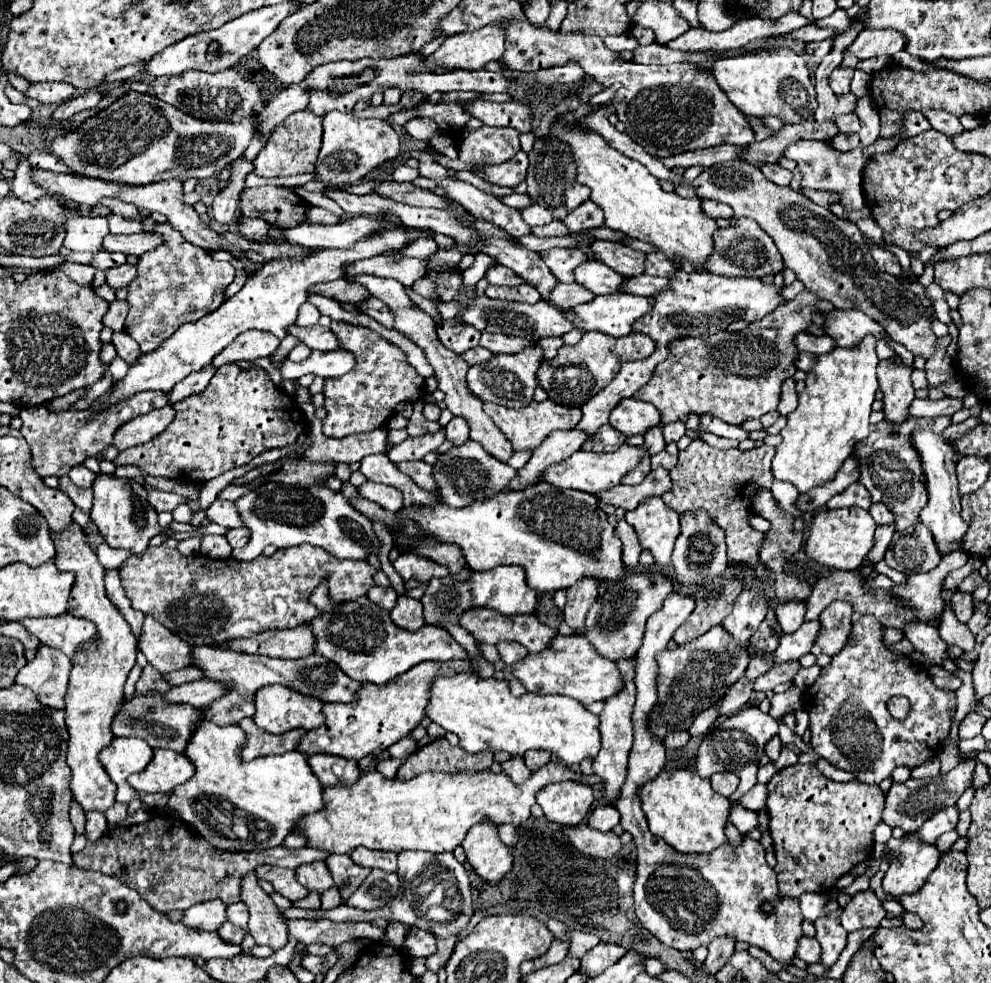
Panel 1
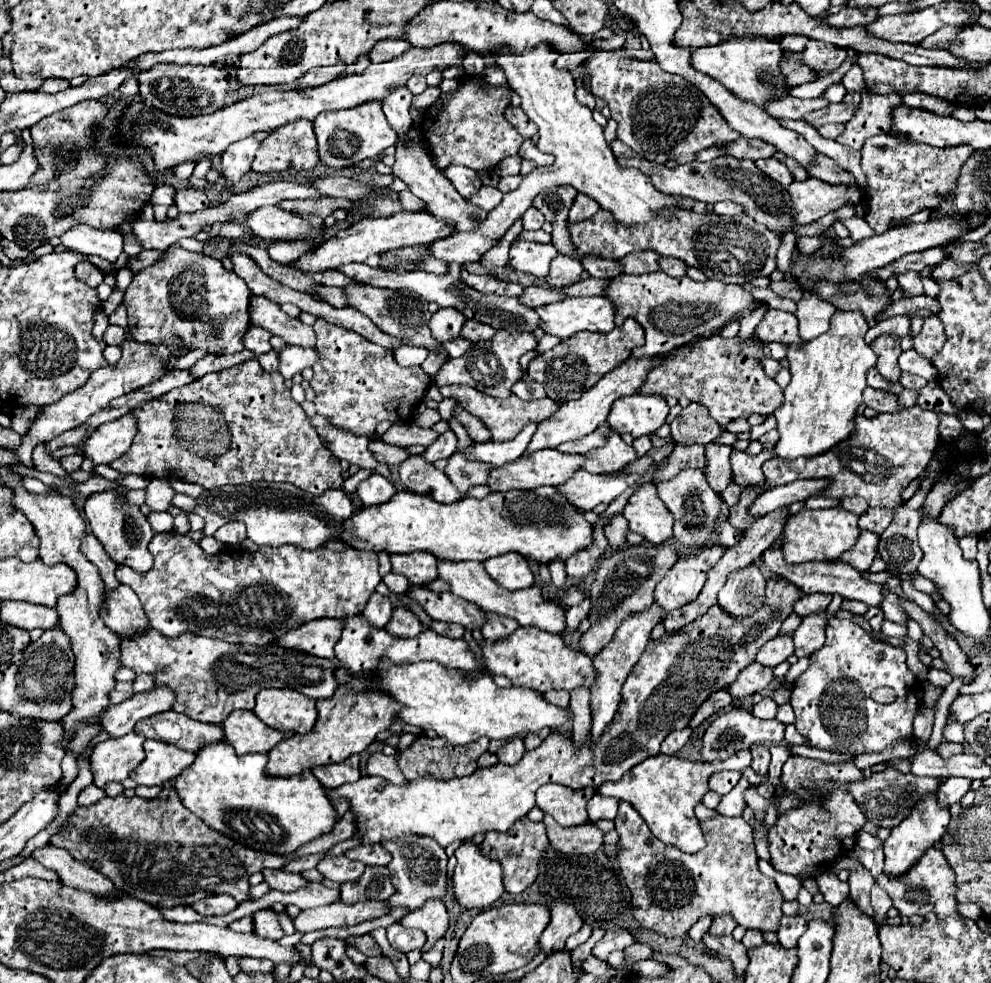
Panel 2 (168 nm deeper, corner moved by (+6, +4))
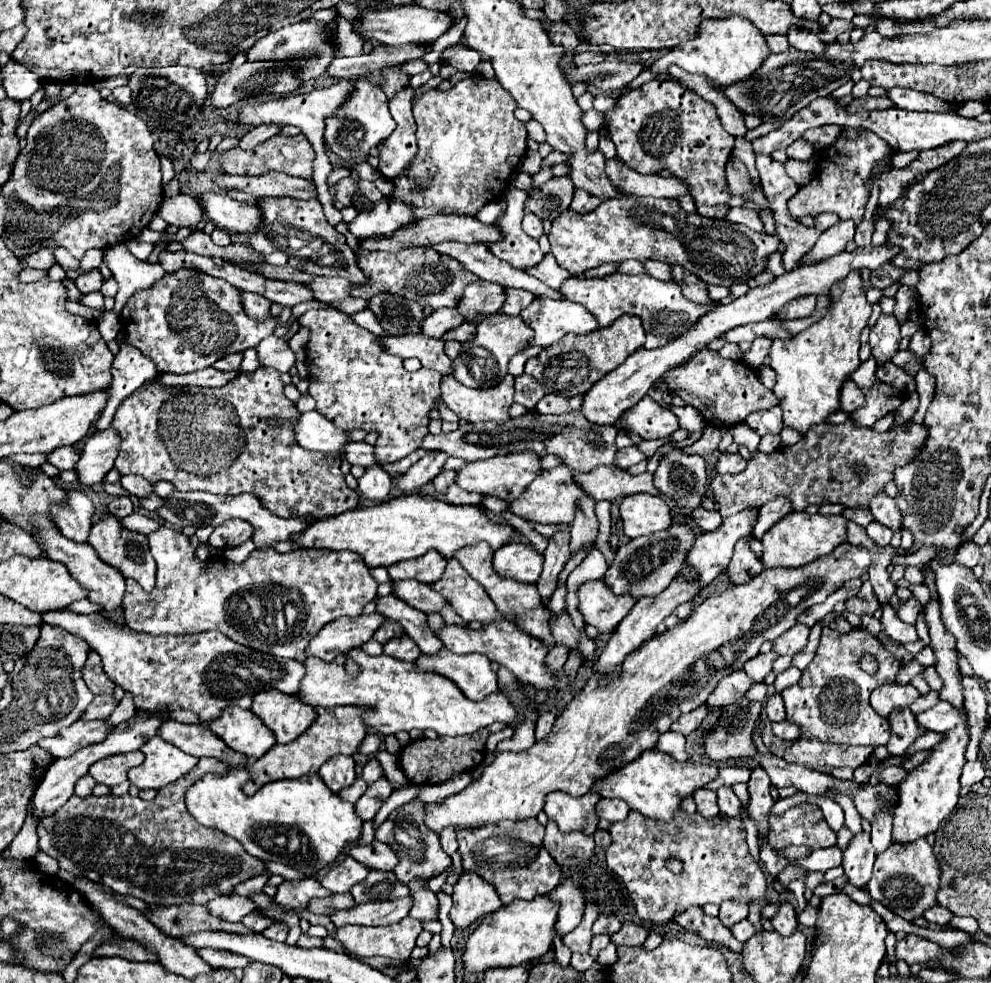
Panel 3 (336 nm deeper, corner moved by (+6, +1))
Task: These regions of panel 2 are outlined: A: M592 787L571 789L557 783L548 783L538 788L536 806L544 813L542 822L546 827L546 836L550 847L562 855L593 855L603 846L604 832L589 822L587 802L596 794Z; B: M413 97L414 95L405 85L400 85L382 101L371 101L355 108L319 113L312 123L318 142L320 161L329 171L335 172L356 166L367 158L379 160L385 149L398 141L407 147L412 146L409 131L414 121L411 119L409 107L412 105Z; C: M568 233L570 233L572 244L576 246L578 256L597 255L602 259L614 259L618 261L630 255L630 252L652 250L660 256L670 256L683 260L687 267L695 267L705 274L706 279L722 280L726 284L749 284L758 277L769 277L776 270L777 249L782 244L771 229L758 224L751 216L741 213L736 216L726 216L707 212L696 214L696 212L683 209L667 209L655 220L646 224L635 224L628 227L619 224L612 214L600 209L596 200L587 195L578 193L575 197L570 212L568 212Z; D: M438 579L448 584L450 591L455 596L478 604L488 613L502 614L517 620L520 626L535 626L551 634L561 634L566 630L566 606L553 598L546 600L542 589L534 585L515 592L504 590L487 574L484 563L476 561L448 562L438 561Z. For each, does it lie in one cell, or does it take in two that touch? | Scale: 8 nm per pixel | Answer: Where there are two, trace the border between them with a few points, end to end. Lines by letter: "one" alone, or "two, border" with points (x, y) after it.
A: two, border (544, 815), (550, 815), (563, 826), (588, 822)
B: two, border (380, 101), (382, 112), (398, 140)
C: two, border (600, 209), (586, 219), (568, 222)
D: one

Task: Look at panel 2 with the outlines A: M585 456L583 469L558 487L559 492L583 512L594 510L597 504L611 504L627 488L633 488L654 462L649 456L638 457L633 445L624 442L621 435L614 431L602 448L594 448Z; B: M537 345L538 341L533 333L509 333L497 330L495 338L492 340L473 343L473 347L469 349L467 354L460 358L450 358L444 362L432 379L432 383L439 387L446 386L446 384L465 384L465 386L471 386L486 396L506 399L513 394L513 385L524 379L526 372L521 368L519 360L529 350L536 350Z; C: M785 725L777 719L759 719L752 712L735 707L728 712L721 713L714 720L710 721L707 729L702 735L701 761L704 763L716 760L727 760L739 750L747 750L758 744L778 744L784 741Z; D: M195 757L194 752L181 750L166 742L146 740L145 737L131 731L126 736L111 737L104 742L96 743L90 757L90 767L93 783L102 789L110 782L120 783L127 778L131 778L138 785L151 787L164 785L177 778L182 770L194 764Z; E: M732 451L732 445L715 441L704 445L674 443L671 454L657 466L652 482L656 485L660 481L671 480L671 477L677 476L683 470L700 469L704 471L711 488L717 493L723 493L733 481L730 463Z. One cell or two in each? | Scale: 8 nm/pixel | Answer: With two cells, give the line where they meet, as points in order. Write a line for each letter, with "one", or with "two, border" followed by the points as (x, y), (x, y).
A: two, border (637, 457), (614, 473), (590, 473), (583, 470)
B: one
C: one
D: two, border (146, 740), (143, 743), (144, 757), (130, 772), (130, 777)
E: two, border (704, 444), (706, 458), (704, 470)

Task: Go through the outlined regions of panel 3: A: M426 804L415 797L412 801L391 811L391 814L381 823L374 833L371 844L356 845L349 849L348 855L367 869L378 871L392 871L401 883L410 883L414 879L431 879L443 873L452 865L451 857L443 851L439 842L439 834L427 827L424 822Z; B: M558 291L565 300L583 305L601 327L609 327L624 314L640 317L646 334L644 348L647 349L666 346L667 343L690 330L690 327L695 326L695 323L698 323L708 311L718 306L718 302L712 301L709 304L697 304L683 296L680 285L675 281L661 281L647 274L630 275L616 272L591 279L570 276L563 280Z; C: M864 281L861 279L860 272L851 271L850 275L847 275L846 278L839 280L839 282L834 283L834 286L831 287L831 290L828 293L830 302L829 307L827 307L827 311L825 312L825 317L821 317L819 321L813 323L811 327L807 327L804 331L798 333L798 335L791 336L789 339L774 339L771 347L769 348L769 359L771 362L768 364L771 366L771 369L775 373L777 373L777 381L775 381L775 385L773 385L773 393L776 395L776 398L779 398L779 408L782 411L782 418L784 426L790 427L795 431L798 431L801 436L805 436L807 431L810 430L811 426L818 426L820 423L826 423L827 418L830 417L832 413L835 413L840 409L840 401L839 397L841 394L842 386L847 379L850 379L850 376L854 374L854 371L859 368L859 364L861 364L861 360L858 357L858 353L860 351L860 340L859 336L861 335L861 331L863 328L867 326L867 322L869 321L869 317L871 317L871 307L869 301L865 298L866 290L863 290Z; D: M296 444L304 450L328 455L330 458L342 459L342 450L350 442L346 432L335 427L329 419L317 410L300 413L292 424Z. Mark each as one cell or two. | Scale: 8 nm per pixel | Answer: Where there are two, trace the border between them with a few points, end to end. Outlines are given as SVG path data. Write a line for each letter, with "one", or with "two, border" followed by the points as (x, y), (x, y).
A: two, border (374, 840), (384, 842), (396, 855), (398, 863), (393, 871)
B: one
C: one
D: one

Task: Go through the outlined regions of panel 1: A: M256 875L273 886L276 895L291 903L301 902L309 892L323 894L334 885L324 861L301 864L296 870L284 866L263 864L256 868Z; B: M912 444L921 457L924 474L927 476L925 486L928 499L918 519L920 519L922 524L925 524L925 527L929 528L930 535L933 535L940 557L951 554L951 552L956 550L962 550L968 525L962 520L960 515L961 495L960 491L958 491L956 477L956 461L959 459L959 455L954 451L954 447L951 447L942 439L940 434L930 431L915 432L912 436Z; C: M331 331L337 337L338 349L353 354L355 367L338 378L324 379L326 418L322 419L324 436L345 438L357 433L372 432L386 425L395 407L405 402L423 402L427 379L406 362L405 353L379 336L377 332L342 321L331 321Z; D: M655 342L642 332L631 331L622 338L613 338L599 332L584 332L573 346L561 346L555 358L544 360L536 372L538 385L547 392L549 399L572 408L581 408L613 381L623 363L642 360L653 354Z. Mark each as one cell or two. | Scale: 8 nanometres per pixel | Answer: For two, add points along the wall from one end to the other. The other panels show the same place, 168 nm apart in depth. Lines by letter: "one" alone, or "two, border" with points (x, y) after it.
A: two, border (296, 870), (297, 881), (308, 892)
B: one
C: one
D: one

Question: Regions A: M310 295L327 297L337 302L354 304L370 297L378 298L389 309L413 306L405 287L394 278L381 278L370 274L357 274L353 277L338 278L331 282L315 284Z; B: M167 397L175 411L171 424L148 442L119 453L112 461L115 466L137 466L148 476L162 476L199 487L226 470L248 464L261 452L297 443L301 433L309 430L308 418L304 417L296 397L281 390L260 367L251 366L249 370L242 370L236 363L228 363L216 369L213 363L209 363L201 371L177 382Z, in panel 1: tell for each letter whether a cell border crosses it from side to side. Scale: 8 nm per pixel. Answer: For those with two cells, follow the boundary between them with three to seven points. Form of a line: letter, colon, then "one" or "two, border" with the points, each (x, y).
A: two, border (345, 279), (352, 280), (361, 285), (370, 296)
B: two, border (216, 369), (207, 386), (202, 391), (187, 395), (183, 399), (171, 403)

